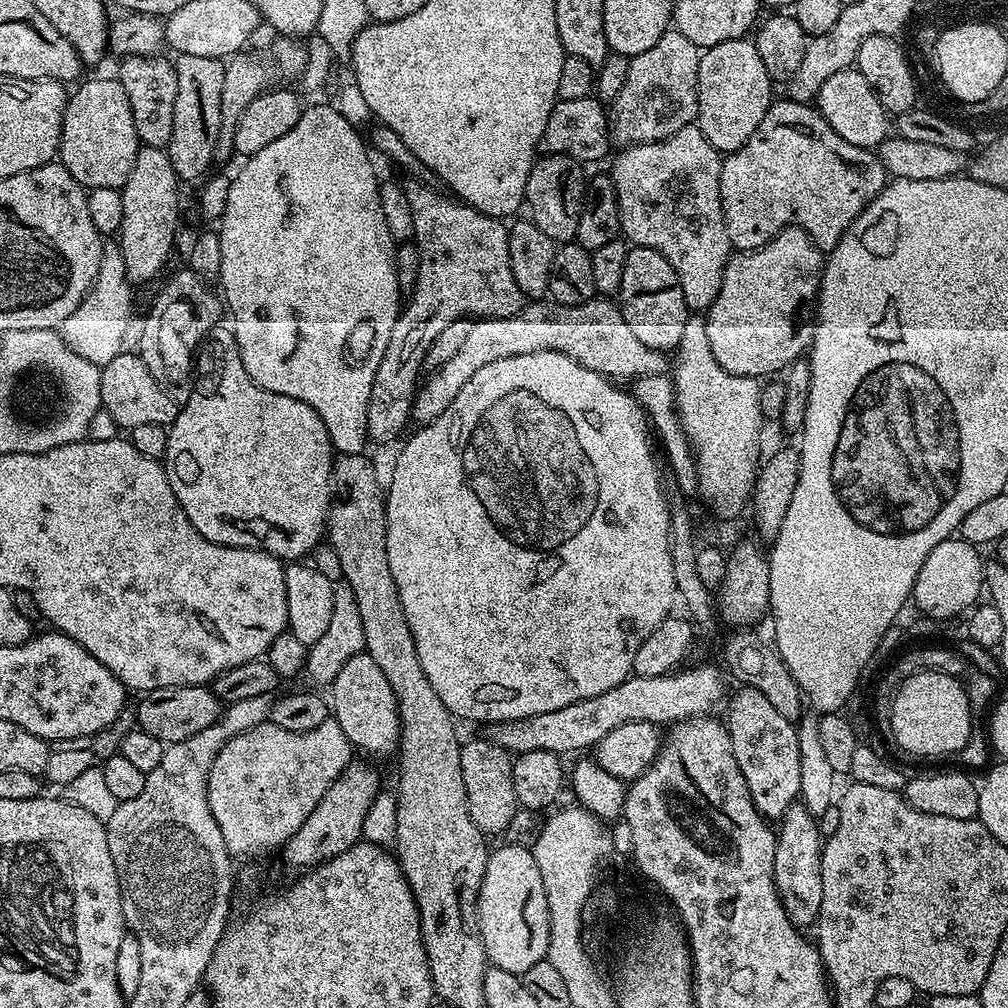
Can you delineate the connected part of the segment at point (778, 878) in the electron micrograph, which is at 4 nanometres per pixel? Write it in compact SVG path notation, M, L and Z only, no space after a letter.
M800 802L790 805L778 822L774 850L774 886L790 922L801 930L811 929L815 925L822 906L821 847L822 837L817 817L812 816Z

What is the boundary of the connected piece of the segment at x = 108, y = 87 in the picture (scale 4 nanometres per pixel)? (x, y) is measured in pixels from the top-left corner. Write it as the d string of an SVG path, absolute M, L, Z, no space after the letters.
M100 76L97 80L86 80L71 89L68 105L64 107L58 160L85 190L121 189L126 178L130 178L134 158L142 147L138 130L134 130L130 98L126 98L126 90L122 90L119 79L107 80Z

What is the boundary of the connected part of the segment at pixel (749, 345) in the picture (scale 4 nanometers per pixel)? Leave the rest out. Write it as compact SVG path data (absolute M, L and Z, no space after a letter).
M795 226L784 228L761 248L733 251L722 274L722 290L718 290L718 298L714 298L704 316L706 338L710 338L710 350L714 350L714 358L718 358L722 370L739 376L772 378L775 372L783 373L789 364L801 359L811 349L814 305L820 295L820 273L824 271L824 262L821 249Z

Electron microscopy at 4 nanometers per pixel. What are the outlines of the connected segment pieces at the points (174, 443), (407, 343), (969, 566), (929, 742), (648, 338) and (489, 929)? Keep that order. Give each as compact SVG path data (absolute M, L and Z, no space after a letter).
M217 331L216 356L220 359L220 373L216 376L216 385L209 392L196 392L188 401L183 401L182 407L176 413L176 420L168 428L168 445L163 458L164 472L170 482L170 490L174 490L176 501L182 506L186 518L202 534L204 540L209 540L222 546L231 548L257 548L263 552L269 552L281 562L300 562L305 559L307 552L316 548L319 540L323 541L326 536L328 511L332 508L334 499L334 449L332 439L318 414L306 402L298 402L298 398L286 398L286 394L274 394L270 390L260 388L246 374L246 366L242 366L240 351L236 345L236 337L231 331Z
M408 178L403 181L403 185L406 202L410 202L410 210L414 214L412 240L420 261L417 285L394 322L394 334L390 334L386 354L382 362L378 362L378 374L374 374L374 386L370 386L368 438L373 445L388 444L396 439L399 441L405 435L404 427L412 420L412 402L418 391L426 350L430 350L434 338L438 338L438 334L442 334L442 330L446 330L450 322L469 318L510 318L526 307L524 291L518 286L518 282L514 282L514 270L510 270L508 228L503 219L482 214L477 208L456 198L443 200L445 197L441 193L421 184L419 180Z
M949 538L938 542L938 546L934 546L930 554L926 554L926 562L922 562L922 570L918 570L918 578L912 587L911 599L914 604L916 600L927 619L943 622L959 612L967 613L981 599L986 588L985 561L980 560L976 552L979 552L977 545L968 544L959 538Z
M939 671L916 672L892 697L895 747L912 756L948 756L964 751L971 738L973 718L965 685Z
M633 247L629 251L626 270L622 270L618 307L626 318L626 326L630 326L631 332L643 345L665 354L680 347L690 309L686 306L678 274L674 274L674 266L670 266L668 259L658 250Z
M523 843L502 844L501 848L493 847L488 853L486 874L482 878L476 903L476 915L480 918L480 933L489 965L507 972L523 974L535 963L542 962L547 957L550 942L550 910L546 906L546 886L542 886L542 873L538 871L538 862L534 862L531 847Z

